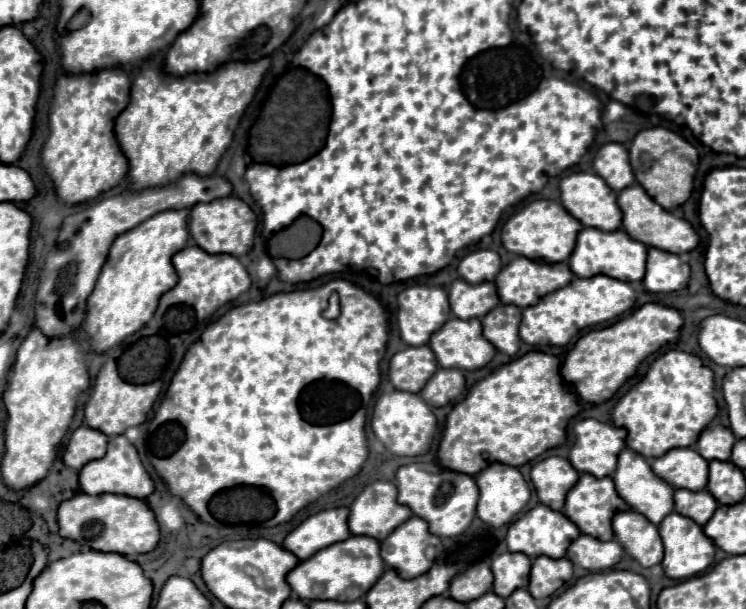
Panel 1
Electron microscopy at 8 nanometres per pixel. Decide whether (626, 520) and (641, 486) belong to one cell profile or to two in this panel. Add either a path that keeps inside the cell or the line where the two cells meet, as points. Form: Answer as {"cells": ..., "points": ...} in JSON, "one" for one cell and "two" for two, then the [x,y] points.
{"cells":"two","points":[[630,509],[641,513],[648,521],[658,526]]}

